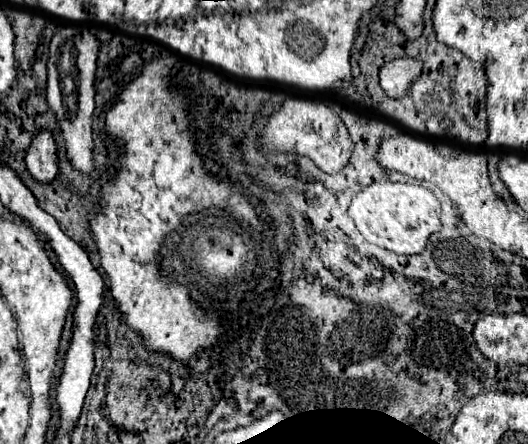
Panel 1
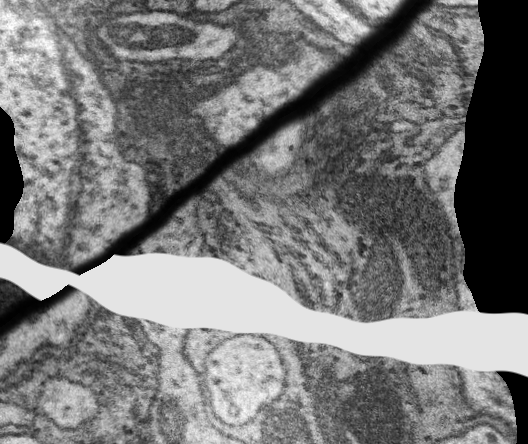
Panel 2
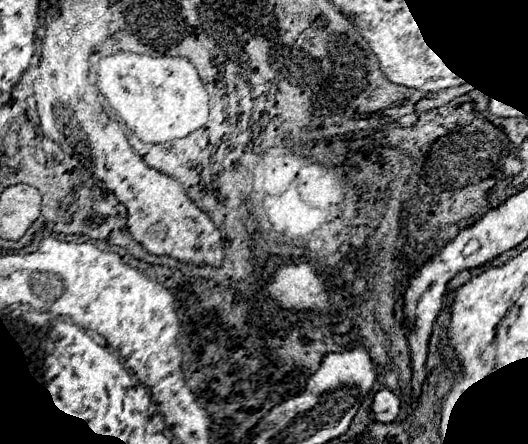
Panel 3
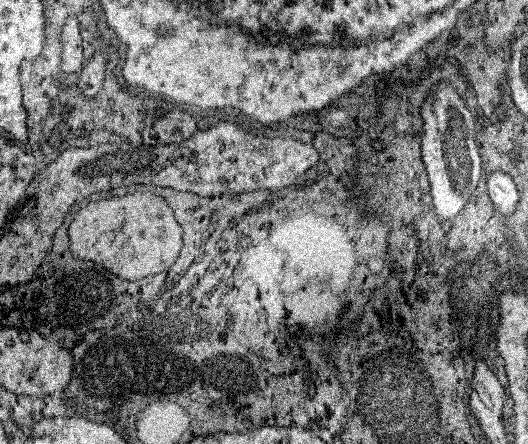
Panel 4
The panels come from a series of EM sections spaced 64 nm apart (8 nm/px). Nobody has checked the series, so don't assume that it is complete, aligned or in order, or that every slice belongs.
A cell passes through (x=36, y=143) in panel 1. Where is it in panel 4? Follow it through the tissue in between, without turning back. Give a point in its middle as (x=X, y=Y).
(x=504, y=197)

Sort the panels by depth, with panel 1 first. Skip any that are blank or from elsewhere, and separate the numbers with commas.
1, 2, 3, 4

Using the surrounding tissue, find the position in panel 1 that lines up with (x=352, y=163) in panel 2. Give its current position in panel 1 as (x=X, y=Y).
(x=255, y=338)

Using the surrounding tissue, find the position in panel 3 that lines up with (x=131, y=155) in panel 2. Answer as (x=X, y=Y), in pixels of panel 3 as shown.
(x=171, y=344)

